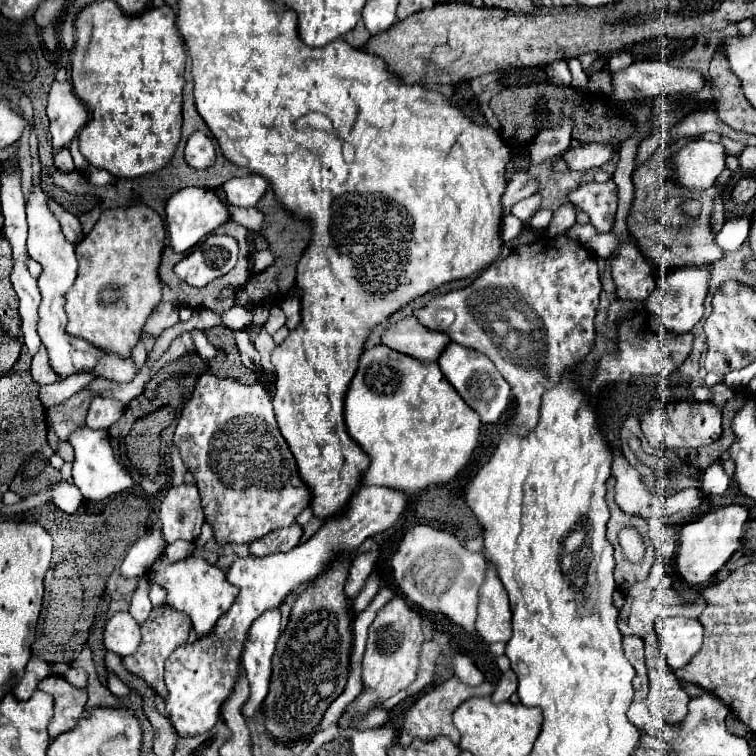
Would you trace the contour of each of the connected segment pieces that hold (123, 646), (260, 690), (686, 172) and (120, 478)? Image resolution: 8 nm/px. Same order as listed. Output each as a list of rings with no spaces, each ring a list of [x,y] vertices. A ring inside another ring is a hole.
[[[117,612],[105,626],[105,646],[107,650],[127,656],[137,652],[141,644],[139,624],[129,616],[129,612]]]
[[[265,612],[251,626],[251,636],[243,650],[243,668],[251,686],[249,700],[243,704],[243,716],[253,720],[261,712],[263,702],[269,694],[271,664],[277,640],[281,636],[281,614]]]
[[[695,140],[673,156],[677,180],[687,188],[709,188],[725,168],[727,150],[721,142]]]
[[[79,426],[71,436],[69,436],[69,444],[75,450],[75,460],[73,460],[73,482],[75,486],[81,490],[83,498],[87,500],[103,500],[109,498],[113,494],[125,492],[127,488],[133,486],[131,476],[127,476],[127,472],[119,466],[119,462],[113,456],[113,450],[109,446],[109,438],[107,432],[103,430],[93,430],[89,426]]]

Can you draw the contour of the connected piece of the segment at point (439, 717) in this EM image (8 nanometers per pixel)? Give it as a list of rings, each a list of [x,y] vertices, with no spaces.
[[[455,678],[445,680],[443,684],[435,686],[431,692],[427,692],[425,696],[421,696],[405,714],[403,718],[403,728],[401,728],[401,736],[399,736],[399,744],[407,744],[413,738],[435,738],[435,736],[447,736],[453,744],[459,744],[459,730],[453,726],[451,716],[457,710],[459,704],[463,704],[465,700],[473,698],[473,696],[491,696],[493,694],[493,684],[491,682],[483,682],[479,686],[467,686]]]

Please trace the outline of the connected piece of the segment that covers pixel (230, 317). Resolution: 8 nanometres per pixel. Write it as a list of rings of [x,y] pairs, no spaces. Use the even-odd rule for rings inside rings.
[[[235,306],[235,310],[225,310],[221,314],[217,314],[221,318],[221,322],[227,326],[227,328],[235,328],[235,330],[245,330],[249,324],[251,324],[251,310],[247,308],[241,308],[241,306]]]

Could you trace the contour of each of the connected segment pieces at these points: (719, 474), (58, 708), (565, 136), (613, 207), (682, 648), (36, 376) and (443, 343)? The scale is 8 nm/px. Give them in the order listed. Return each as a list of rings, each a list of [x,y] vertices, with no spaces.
[[[715,462],[711,464],[705,474],[703,474],[703,484],[701,484],[701,492],[705,496],[709,494],[723,494],[727,488],[729,488],[731,480],[729,476],[725,474],[725,470],[721,468],[721,462]]]
[[[61,676],[43,678],[39,682],[39,690],[47,692],[55,698],[55,714],[49,722],[49,736],[55,738],[59,734],[71,730],[71,726],[75,726],[79,716],[83,716],[83,712],[85,712],[83,708],[87,702],[87,690],[69,684]]]
[[[569,114],[555,126],[555,128],[545,128],[531,144],[531,162],[533,164],[541,164],[545,158],[551,158],[559,152],[565,152],[571,144],[571,122],[573,118],[569,118]]]
[[[613,180],[605,184],[589,182],[567,192],[567,202],[583,210],[598,234],[607,232],[613,226],[617,212],[617,186]]]
[[[683,616],[659,618],[655,622],[655,630],[661,654],[673,670],[683,668],[703,644],[703,626],[699,620]]]
[[[41,346],[39,352],[33,356],[31,360],[31,376],[37,384],[53,384],[57,380],[55,376],[55,370],[51,368],[49,364],[49,356],[47,356],[47,350]]]
[[[415,316],[405,318],[383,334],[383,344],[407,352],[419,360],[439,360],[451,338],[445,332],[425,328]]]

